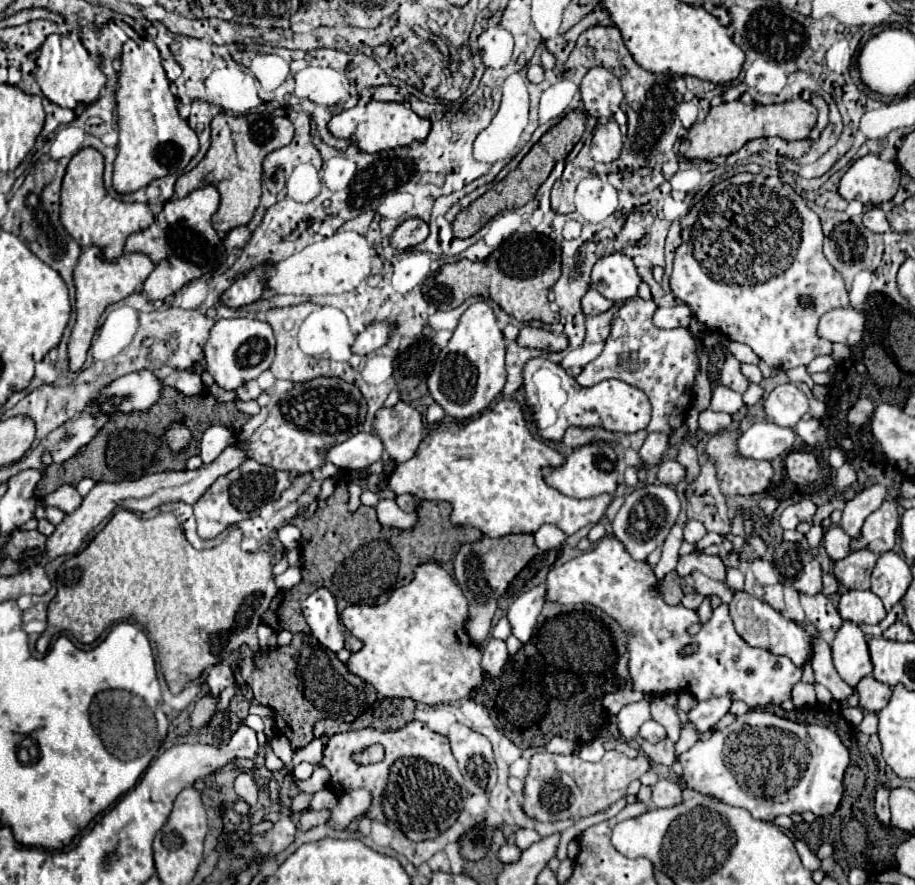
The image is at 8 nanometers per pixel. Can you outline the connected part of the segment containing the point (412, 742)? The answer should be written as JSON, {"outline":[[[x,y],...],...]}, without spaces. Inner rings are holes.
{"outline":[[[411,720],[399,730],[383,732],[375,728],[363,728],[335,734],[325,746],[319,764],[329,770],[331,788],[341,786],[343,792],[365,788],[371,792],[369,810],[347,826],[349,832],[357,832],[361,818],[369,818],[387,826],[395,824],[413,842],[431,840],[455,824],[467,796],[463,788],[463,776],[457,768],[457,760],[451,754],[447,736],[429,730],[429,726],[419,720]],[[371,744],[383,744],[385,758],[369,766],[353,762],[353,752]]]}

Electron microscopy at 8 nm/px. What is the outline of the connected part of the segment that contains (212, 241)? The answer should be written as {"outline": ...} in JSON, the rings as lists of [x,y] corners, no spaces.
{"outline":[[[203,186],[193,190],[185,198],[169,200],[163,210],[157,214],[155,222],[137,234],[131,234],[125,242],[127,252],[141,252],[147,254],[155,270],[145,280],[145,294],[151,302],[163,300],[177,290],[181,290],[187,282],[201,278],[203,274],[215,272],[225,262],[225,248],[221,238],[211,226],[211,216],[217,212],[219,206],[219,192],[215,186]]]}

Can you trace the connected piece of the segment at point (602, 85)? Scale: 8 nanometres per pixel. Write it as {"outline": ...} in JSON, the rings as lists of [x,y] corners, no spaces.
{"outline":[[[591,68],[581,82],[581,98],[589,116],[613,116],[623,100],[619,78],[607,68]]]}

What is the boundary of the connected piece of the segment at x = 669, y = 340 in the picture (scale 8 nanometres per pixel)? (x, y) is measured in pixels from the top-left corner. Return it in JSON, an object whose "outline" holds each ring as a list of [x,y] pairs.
{"outline":[[[639,296],[627,300],[611,322],[611,334],[605,340],[603,352],[593,362],[589,362],[577,376],[577,382],[581,386],[593,386],[601,380],[617,378],[643,390],[653,406],[653,416],[649,426],[635,434],[615,434],[601,428],[569,428],[563,436],[565,446],[581,448],[591,440],[603,440],[609,444],[627,442],[629,446],[639,450],[651,432],[663,432],[671,436],[683,424],[687,416],[687,408],[691,404],[695,376],[699,372],[699,356],[709,354],[709,348],[707,346],[699,348],[697,338],[691,334],[689,328],[681,328],[681,330],[655,328],[651,322],[655,308],[657,306],[653,300],[643,300]]]}

